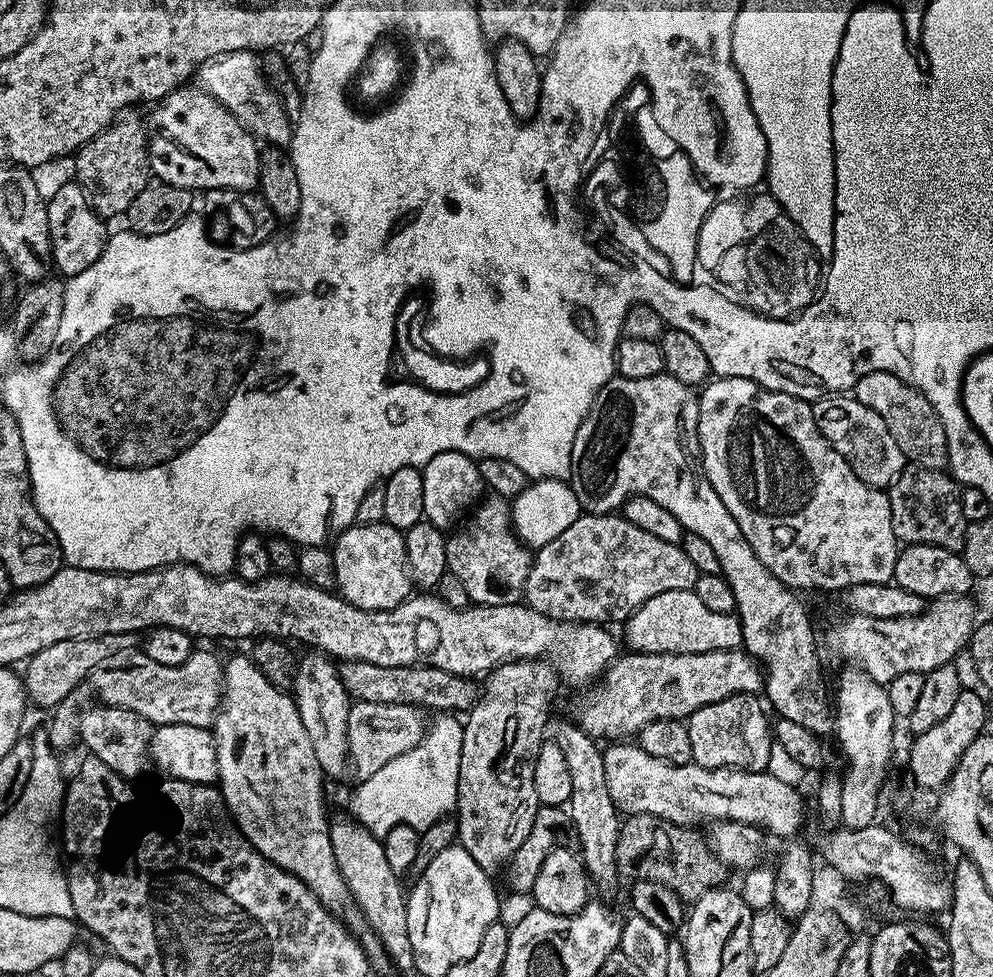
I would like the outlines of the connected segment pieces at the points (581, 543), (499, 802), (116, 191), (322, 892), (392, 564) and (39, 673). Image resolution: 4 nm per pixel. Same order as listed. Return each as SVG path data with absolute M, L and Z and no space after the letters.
M581 514L554 542L542 546L535 553L532 569L526 578L524 600L528 607L546 614L552 620L566 620L577 624L611 625L611 620L627 621L650 598L670 590L692 590L697 578L694 562L680 544L662 542L654 534L646 534L623 514L589 516Z
M541 658L509 660L499 664L487 673L484 682L480 699L468 709L463 721L454 819L459 847L465 848L484 872L496 874L516 855L518 846L526 842L526 834L530 834L530 826L534 826L534 818L542 807L538 802L538 794L534 794L534 758L546 742L544 727L548 724L548 707L552 704L556 687L561 687L562 681L556 675L555 667L547 659Z
M117 119L115 124L102 130L102 134L83 144L74 156L77 176L75 179L86 194L93 210L105 218L123 217L128 211L130 202L138 198L142 186L146 186L150 179L145 121L124 119Z
M251 655L232 656L222 668L222 703L217 711L214 721L214 735L216 737L216 749L218 750L218 770L220 778L218 787L224 797L224 803L230 813L231 819L235 821L245 838L249 840L267 860L274 862L282 870L286 870L290 875L298 877L302 883L309 888L312 893L322 902L322 906L326 911L332 913L333 916L339 918L353 933L358 934L360 945L364 948L364 953L369 961L384 960L385 953L382 942L379 941L375 933L365 925L363 914L359 910L359 906L352 897L351 891L347 888L346 882L339 873L338 864L334 860L334 851L331 840L328 837L330 816L324 813L324 783L325 777L322 775L318 766L318 758L314 758L314 745L310 743L310 734L306 734L306 726L302 726L302 718L296 709L296 701L285 689L276 688L263 674L258 670L258 666L253 662Z
M356 524L346 528L335 537L330 551L336 575L335 591L343 600L362 610L381 612L396 608L413 591L404 532L390 524Z
M135 632L126 634L106 634L98 638L78 638L70 642L54 642L54 646L46 646L46 650L38 650L23 665L22 679L27 699L32 700L40 708L56 709L64 699L73 695L79 684L83 685L92 671L106 658L114 658L114 654L131 652L137 647L138 636Z

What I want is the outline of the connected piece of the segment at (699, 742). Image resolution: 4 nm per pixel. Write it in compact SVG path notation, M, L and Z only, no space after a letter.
M752 694L731 696L722 702L702 706L693 716L688 717L686 723L690 734L692 758L698 766L703 768L737 768L747 772L762 772L767 769L774 736L770 731L770 720L768 722L764 717L765 705L763 703L760 705L756 699L757 697Z

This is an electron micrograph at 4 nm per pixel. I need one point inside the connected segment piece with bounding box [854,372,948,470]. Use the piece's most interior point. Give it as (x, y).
(913, 423)

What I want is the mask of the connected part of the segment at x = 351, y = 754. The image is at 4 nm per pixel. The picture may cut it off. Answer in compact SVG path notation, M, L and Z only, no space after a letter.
M355 701L348 719L348 759L351 775L356 775L357 781L368 780L370 774L378 774L386 762L394 762L398 754L406 754L406 750L414 750L422 742L426 731L425 713L412 704L383 704L382 702Z

